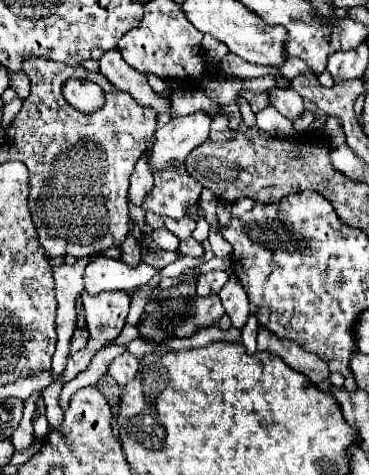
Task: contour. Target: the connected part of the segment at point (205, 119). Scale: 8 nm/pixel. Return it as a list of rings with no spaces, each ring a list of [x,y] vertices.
[[[195,112],[189,116],[177,116],[155,132],[155,144],[151,148],[151,164],[155,170],[163,168],[169,160],[183,162],[187,154],[203,144],[209,136],[209,124],[213,116],[207,112]]]

